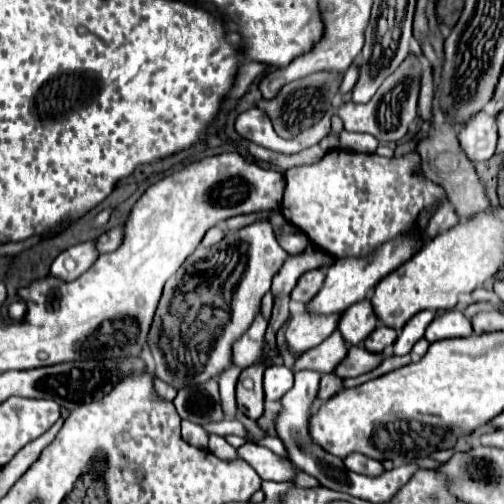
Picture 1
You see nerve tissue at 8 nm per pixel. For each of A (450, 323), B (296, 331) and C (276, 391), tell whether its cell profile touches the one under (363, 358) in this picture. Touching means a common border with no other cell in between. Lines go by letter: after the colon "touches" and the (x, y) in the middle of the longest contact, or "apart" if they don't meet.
A: apart
B: apart
C: apart

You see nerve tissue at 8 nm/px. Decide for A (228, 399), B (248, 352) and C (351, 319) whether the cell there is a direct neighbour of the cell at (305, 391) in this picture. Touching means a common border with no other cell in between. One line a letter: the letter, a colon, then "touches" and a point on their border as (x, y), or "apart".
A: apart
B: apart
C: apart

